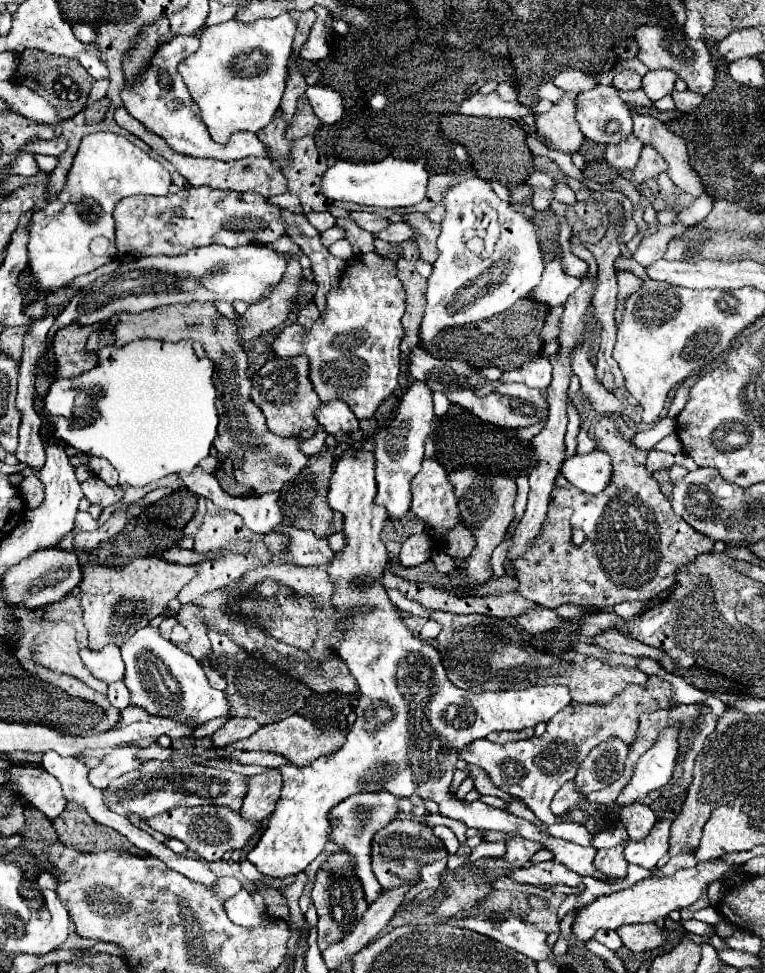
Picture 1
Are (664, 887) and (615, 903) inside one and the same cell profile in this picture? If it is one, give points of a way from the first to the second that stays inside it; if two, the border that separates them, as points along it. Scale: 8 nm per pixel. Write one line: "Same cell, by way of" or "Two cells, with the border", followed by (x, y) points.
Same cell, by way of (641, 891)

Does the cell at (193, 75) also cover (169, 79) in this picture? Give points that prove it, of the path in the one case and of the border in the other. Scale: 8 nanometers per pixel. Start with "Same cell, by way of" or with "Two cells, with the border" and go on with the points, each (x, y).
Two cells, with the border (199, 36), (200, 47), (191, 56), (180, 62), (178, 72), (182, 76), (184, 84), (186, 84), (193, 103), (197, 104), (197, 109), (201, 114)

